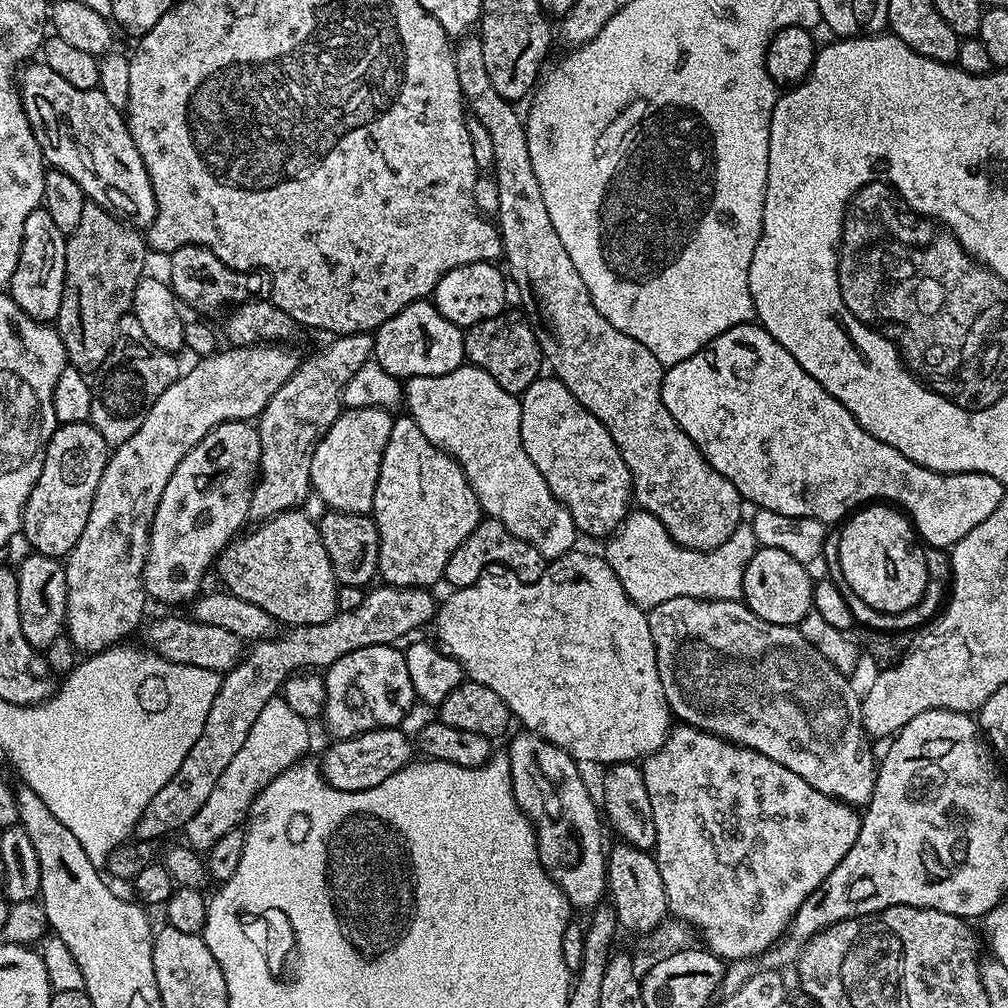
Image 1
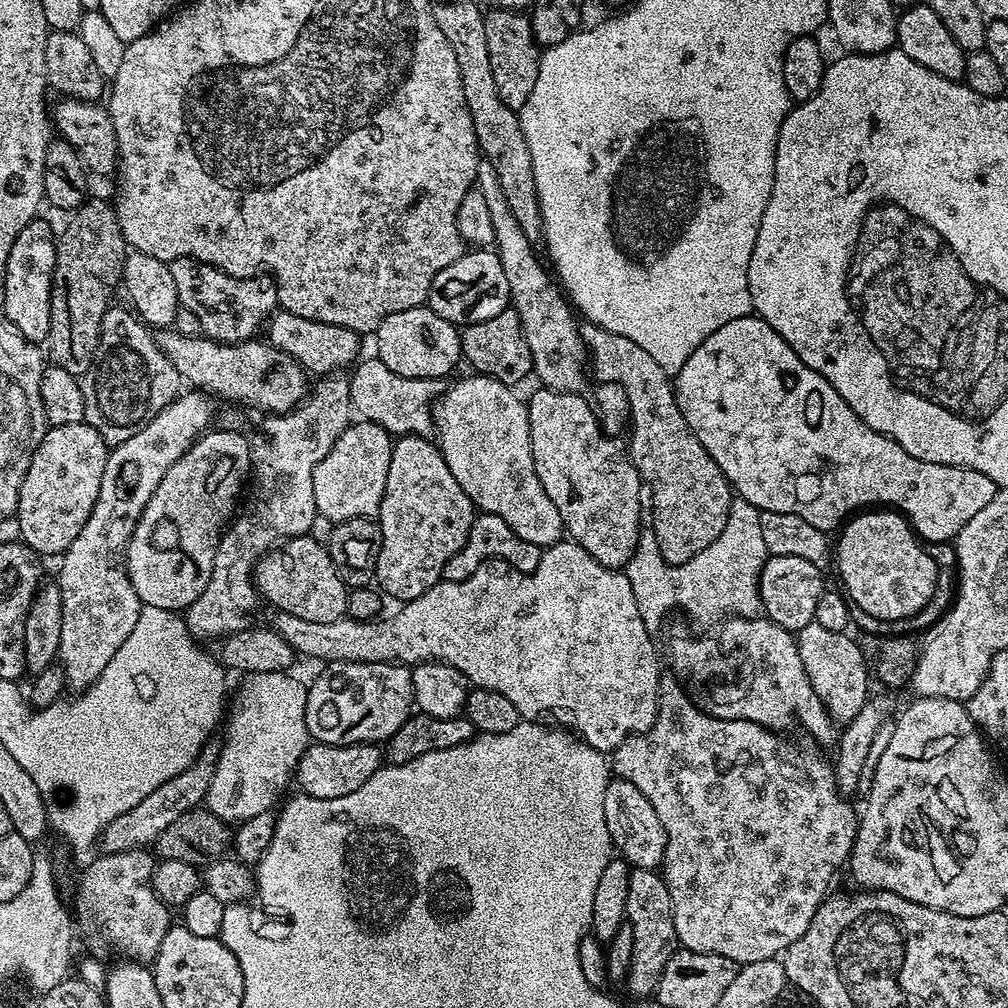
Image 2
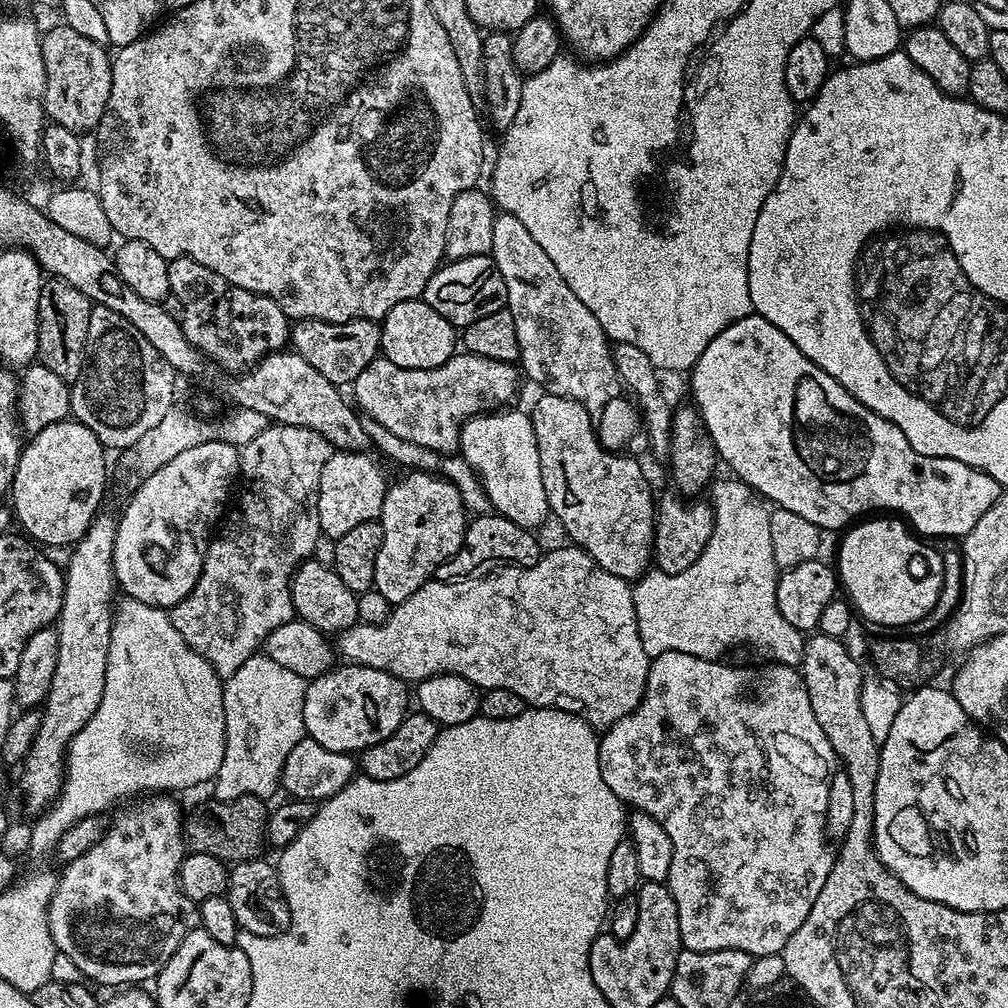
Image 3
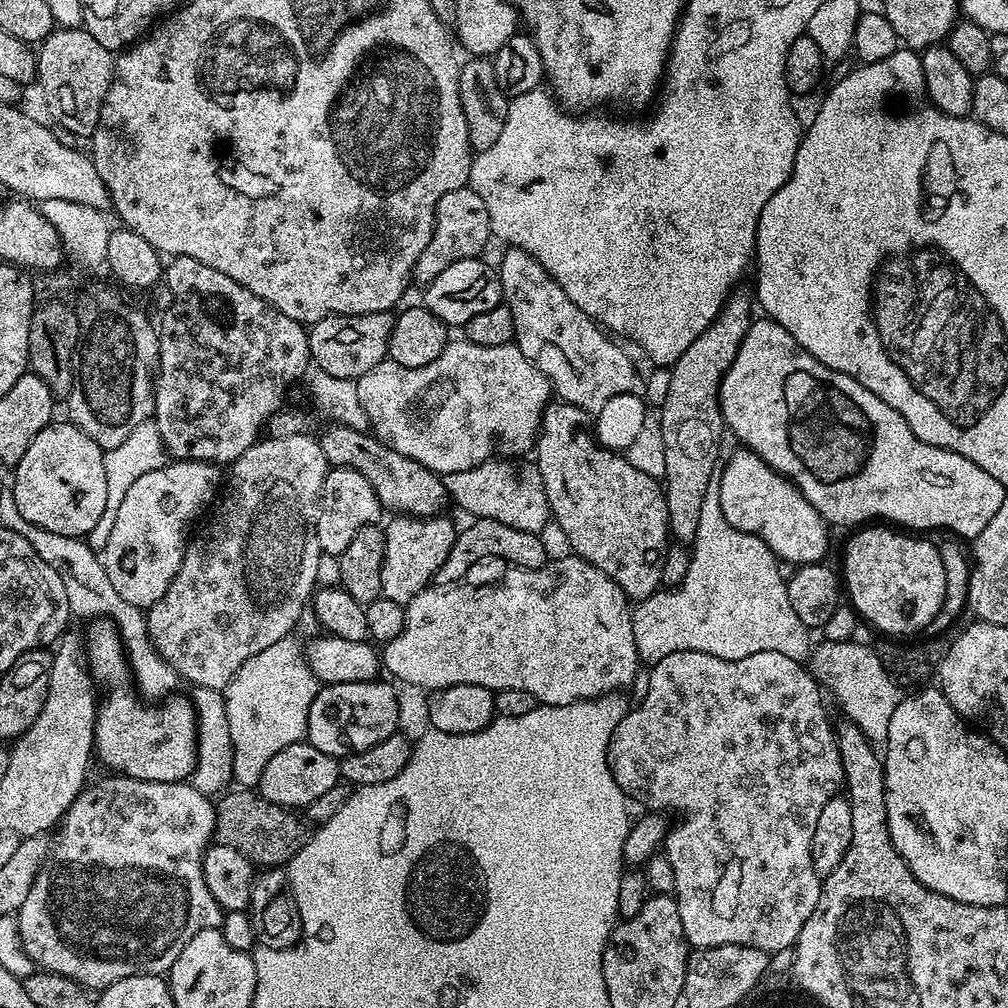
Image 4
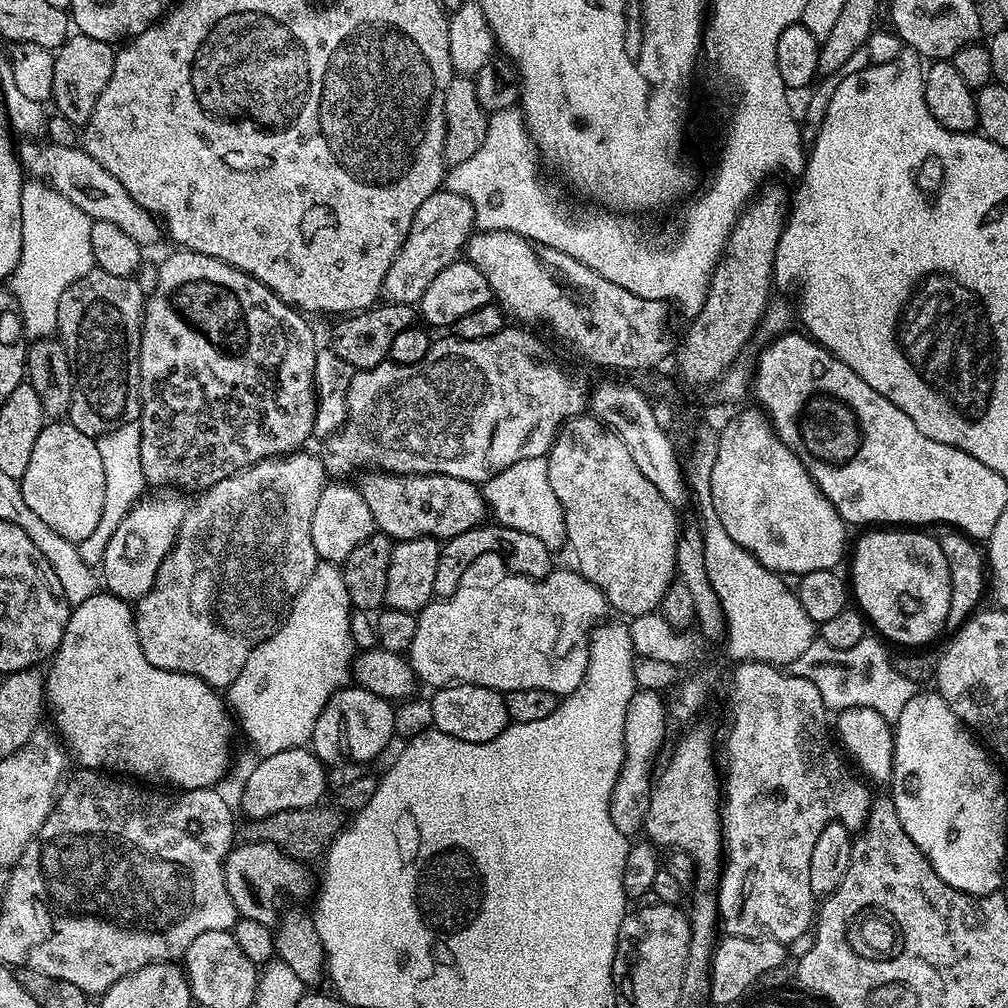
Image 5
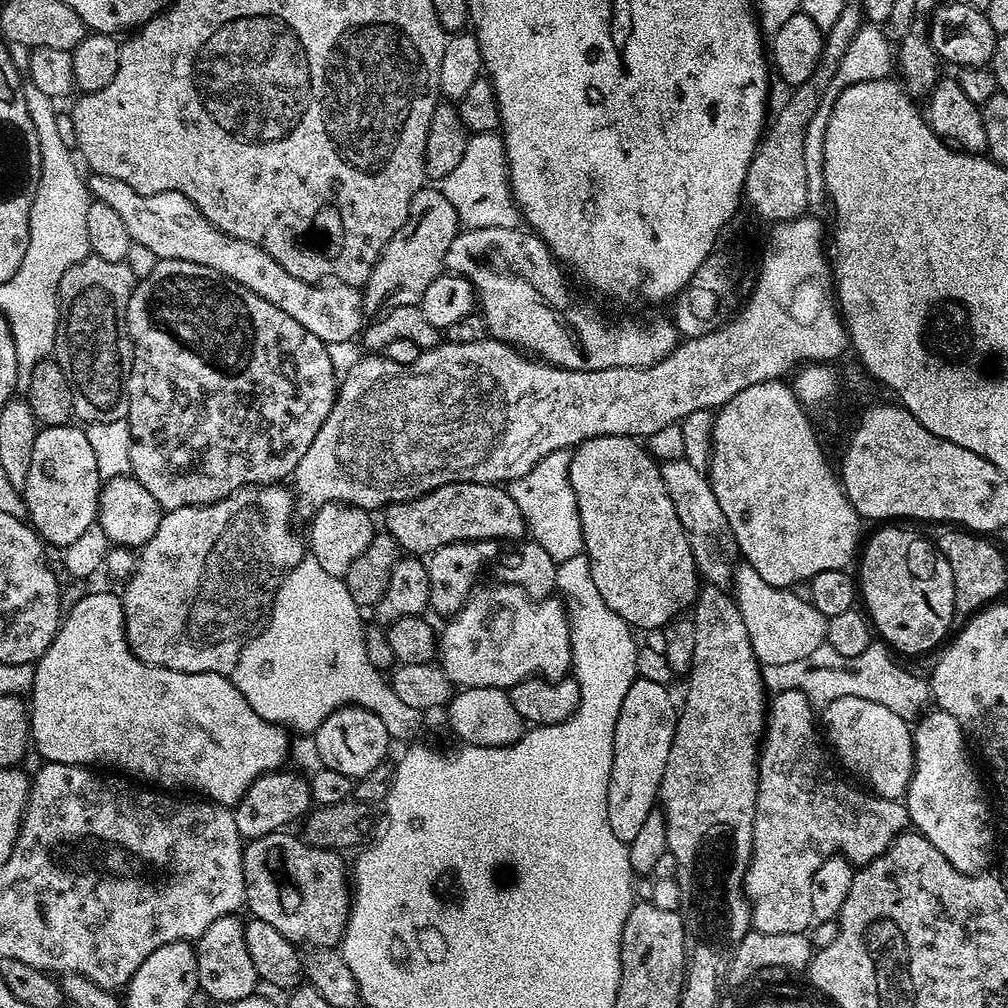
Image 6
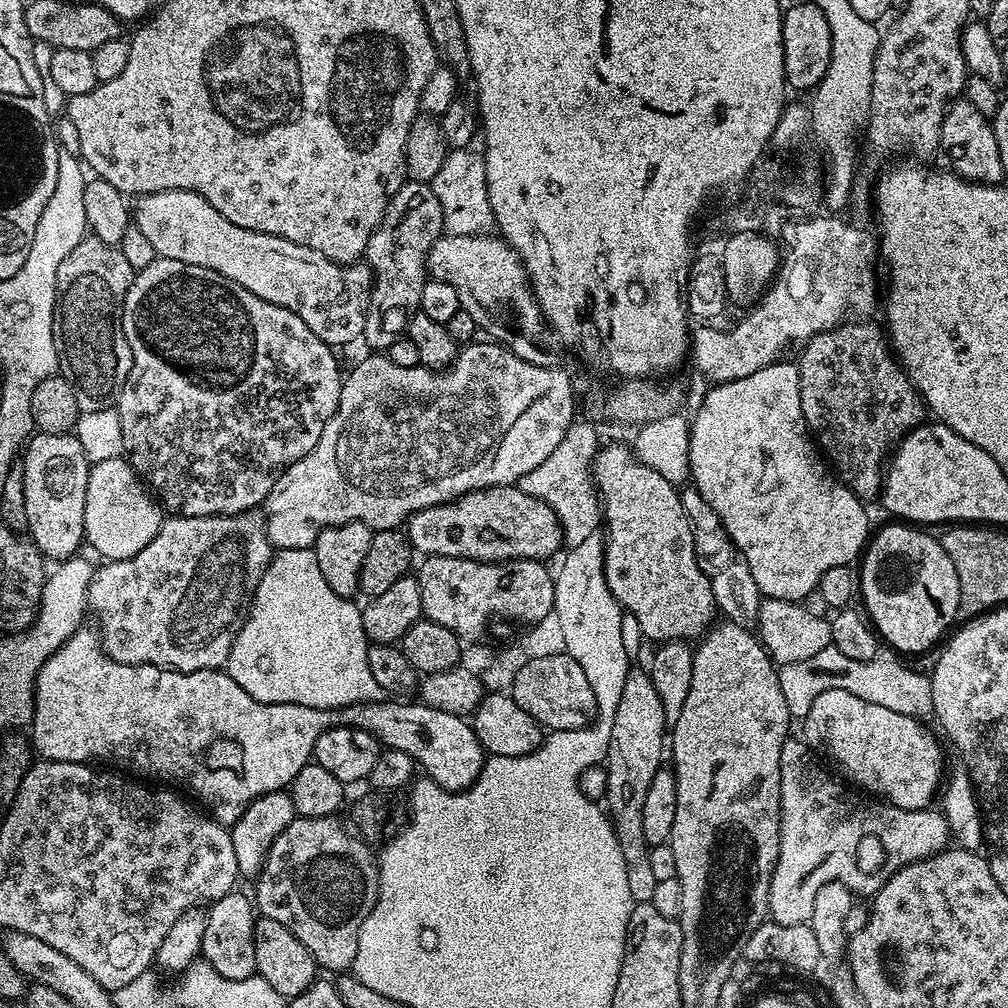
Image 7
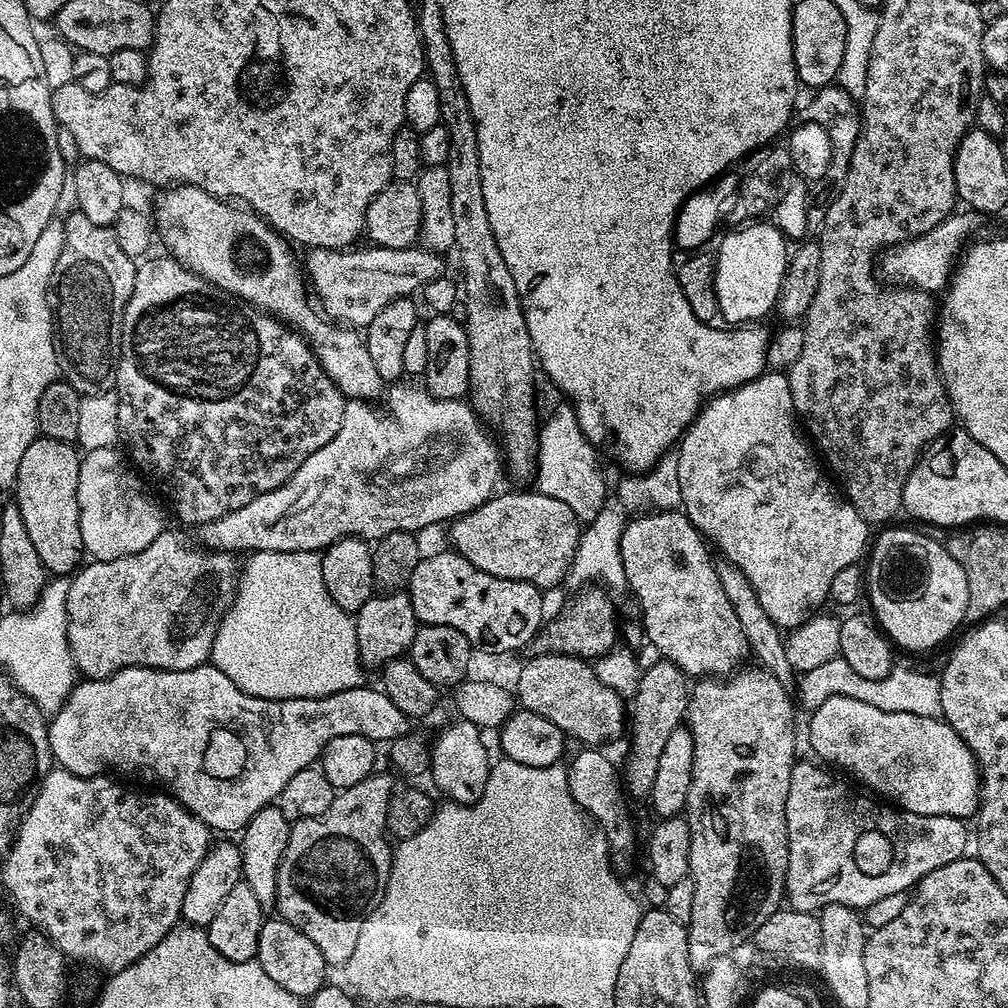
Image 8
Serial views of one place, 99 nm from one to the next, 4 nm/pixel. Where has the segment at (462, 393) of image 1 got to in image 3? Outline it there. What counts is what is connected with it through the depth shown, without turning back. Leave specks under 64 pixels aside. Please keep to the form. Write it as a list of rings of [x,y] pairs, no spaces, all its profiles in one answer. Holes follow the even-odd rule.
[[[500,408],[492,414],[480,412],[469,419],[461,428],[458,452],[476,472],[491,507],[497,513],[518,526],[536,530],[550,516],[546,490],[542,486],[536,435],[531,417],[525,411],[510,409]]]

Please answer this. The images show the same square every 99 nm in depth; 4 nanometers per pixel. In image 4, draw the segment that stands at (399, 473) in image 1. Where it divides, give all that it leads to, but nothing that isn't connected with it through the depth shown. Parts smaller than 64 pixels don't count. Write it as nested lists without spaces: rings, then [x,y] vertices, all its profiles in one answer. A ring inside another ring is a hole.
[[[444,514],[435,516],[391,517],[392,521],[384,528],[386,554],[382,562],[383,599],[393,600],[405,606],[415,598],[422,589],[435,581],[436,571],[446,562],[446,554],[456,541],[457,525],[452,525]]]

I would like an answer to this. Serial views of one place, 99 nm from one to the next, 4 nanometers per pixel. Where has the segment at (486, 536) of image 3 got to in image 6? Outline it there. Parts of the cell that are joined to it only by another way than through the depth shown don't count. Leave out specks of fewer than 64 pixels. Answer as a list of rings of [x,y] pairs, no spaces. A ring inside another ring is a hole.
[[[463,540],[457,544],[443,544],[438,550],[427,553],[426,563],[430,574],[428,608],[444,616],[443,618],[455,616],[477,587],[476,579],[479,578],[480,571],[491,560],[496,559],[495,579],[497,581],[513,584],[533,600],[542,600],[546,596],[553,595],[556,592],[556,561],[539,544],[524,543],[520,542],[509,547],[512,549],[502,553],[501,556],[502,544],[498,540]]]

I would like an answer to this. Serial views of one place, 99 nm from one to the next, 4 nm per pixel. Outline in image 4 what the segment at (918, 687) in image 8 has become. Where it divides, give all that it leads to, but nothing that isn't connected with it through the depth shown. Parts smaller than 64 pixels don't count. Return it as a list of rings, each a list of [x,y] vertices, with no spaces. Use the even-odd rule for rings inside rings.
[[[851,640],[846,643],[834,643],[832,641],[821,641],[820,645],[813,647],[811,654],[808,659],[808,666],[813,676],[815,676],[816,681],[821,687],[824,687],[827,691],[830,690],[831,694],[836,698],[839,706],[842,708],[843,712],[847,715],[845,716],[851,723],[856,724],[859,728],[866,734],[869,740],[873,743],[879,744],[883,743],[889,734],[890,720],[894,716],[894,711],[898,708],[901,701],[903,700],[904,694],[901,685],[897,684],[891,675],[885,670],[881,664],[881,660],[878,658],[875,649],[871,645],[864,645],[858,643],[858,640]]]

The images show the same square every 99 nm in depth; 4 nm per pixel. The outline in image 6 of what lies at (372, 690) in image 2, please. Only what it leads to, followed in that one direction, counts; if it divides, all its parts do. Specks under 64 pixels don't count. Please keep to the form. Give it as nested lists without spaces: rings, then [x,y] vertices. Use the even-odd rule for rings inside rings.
[[[348,704],[344,708],[334,710],[314,733],[316,752],[320,755],[319,763],[330,770],[338,770],[338,774],[346,774],[359,778],[370,774],[374,766],[385,763],[384,755],[388,752],[390,737],[382,718],[356,704]]]

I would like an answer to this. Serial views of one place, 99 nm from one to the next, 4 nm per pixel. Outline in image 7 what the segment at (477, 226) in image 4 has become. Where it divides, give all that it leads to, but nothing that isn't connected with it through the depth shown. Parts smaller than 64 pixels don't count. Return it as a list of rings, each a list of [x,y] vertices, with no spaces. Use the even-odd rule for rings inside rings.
[[[408,180],[392,196],[388,203],[382,222],[370,234],[366,263],[374,273],[372,293],[368,303],[368,313],[364,323],[363,343],[368,343],[372,350],[387,350],[395,340],[401,339],[407,333],[408,323],[420,311],[420,299],[426,283],[428,266],[428,251],[430,246],[445,231],[446,221],[442,216],[442,202],[436,196],[432,184],[420,184],[416,180]]]

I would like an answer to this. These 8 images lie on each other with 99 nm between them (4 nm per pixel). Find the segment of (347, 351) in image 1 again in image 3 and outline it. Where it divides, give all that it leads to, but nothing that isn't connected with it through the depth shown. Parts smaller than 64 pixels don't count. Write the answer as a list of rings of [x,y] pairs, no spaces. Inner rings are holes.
[[[273,423],[264,426],[239,449],[240,476],[244,493],[236,509],[227,513],[220,536],[213,535],[204,551],[198,582],[187,598],[170,610],[174,630],[218,673],[227,678],[242,662],[261,651],[264,639],[294,618],[292,611],[292,575],[301,563],[313,555],[315,543],[322,534],[318,522],[318,486],[322,466],[334,451],[326,438],[302,426]]]

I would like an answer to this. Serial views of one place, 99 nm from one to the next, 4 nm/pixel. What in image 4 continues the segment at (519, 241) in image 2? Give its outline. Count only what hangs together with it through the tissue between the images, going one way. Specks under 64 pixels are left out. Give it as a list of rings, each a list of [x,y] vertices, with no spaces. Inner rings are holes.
[[[511,246],[503,249],[504,257],[498,263],[500,285],[504,291],[503,303],[507,304],[510,314],[514,314],[514,343],[530,358],[538,370],[552,383],[552,391],[565,404],[578,406],[584,412],[596,414],[602,406],[615,395],[632,394],[643,397],[644,380],[636,369],[636,364],[615,344],[617,341],[601,325],[583,310],[562,290],[560,283],[554,279],[539,262],[528,256],[526,250]]]

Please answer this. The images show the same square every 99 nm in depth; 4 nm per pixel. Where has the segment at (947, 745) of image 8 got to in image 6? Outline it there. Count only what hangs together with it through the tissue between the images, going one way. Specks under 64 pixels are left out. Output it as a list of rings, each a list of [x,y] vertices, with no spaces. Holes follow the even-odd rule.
[[[834,698],[822,709],[822,732],[830,748],[832,743],[834,756],[836,751],[835,759],[840,759],[857,776],[855,779],[880,799],[900,800],[907,793],[916,765],[916,750],[912,747],[913,729],[907,719],[864,698]]]

